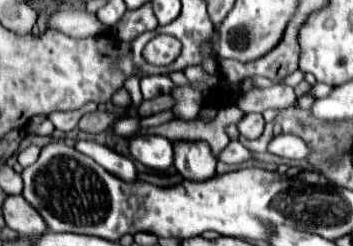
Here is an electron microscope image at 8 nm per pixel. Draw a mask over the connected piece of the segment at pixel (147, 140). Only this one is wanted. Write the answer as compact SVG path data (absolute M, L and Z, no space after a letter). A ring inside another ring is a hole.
M137 135L129 141L131 155L145 167L167 171L173 165L173 143L159 135Z

